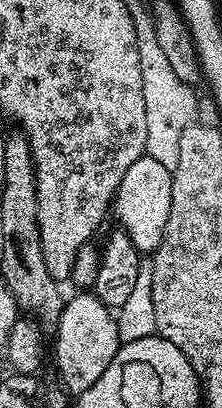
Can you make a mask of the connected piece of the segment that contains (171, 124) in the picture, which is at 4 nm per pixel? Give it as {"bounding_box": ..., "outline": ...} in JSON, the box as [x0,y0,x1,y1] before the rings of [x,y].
{"bounding_box":[138,25,198,172],"outline":[[[153,25],[138,26],[138,51],[140,52],[140,77],[144,80],[144,112],[148,112],[148,140],[145,157],[164,164],[171,172],[180,157],[180,136],[184,128],[195,125],[198,114],[198,98],[195,87],[184,84],[176,71],[168,64],[160,44],[156,44]]]}

